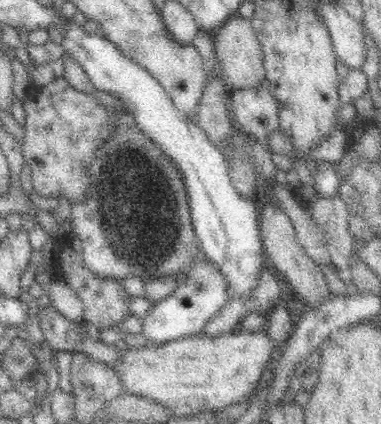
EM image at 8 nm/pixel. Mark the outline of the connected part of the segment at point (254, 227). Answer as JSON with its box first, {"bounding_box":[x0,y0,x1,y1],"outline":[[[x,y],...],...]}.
{"bounding_box":[62,21,266,296],"outline":[[[68,21],[68,36],[62,44],[66,54],[72,55],[84,68],[96,90],[114,95],[128,105],[143,134],[174,161],[185,180],[192,222],[202,241],[204,255],[221,272],[228,285],[228,296],[247,295],[257,285],[260,268],[266,259],[256,199],[243,196],[234,189],[221,152],[208,141],[197,124],[190,123],[174,108],[158,82],[134,62],[122,57],[122,53],[118,53],[118,49],[98,32],[88,32]]]}

